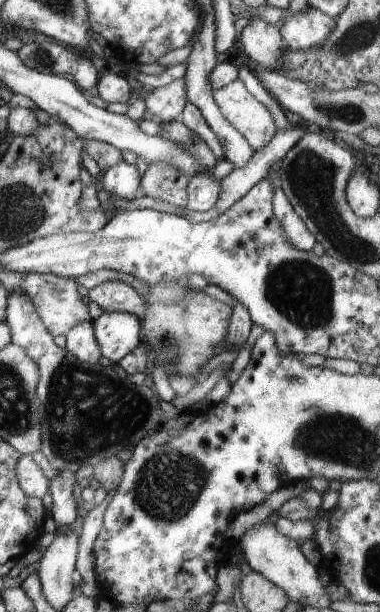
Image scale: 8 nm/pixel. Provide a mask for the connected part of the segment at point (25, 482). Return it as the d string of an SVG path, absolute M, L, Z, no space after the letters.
M22 454L16 465L16 476L21 489L29 498L42 499L49 492L50 479L48 479L31 454Z

